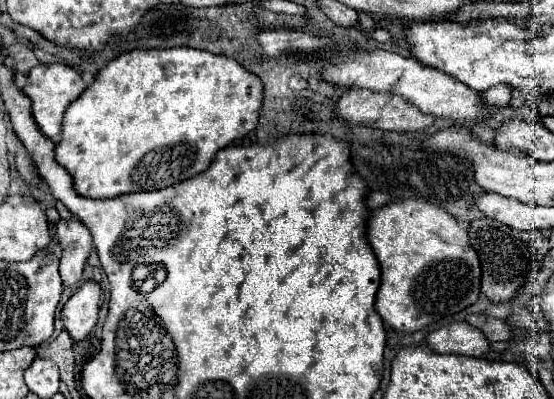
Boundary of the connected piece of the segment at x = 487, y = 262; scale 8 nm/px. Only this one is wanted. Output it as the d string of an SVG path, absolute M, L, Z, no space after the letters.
M481 218L475 220L469 226L469 238L471 246L479 254L481 260L481 270L483 270L483 280L481 280L481 290L483 294L493 302L493 304L503 304L511 302L511 298L525 286L527 274L529 274L529 264L531 264L531 248L527 242L519 238L519 232L497 222L491 218Z

